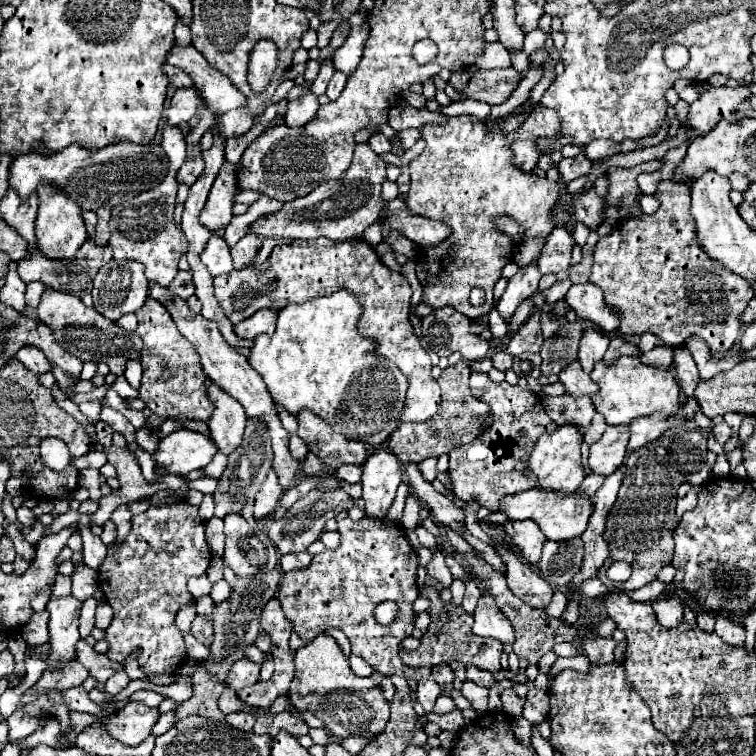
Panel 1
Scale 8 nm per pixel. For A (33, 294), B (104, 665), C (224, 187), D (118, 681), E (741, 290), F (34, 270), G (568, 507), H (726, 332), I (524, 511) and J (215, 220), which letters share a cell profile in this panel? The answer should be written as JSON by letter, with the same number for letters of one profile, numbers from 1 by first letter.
{"A":1,"B":2,"C":3,"D":4,"E":5,"F":6,"G":7,"H":5,"I":7,"J":3}

